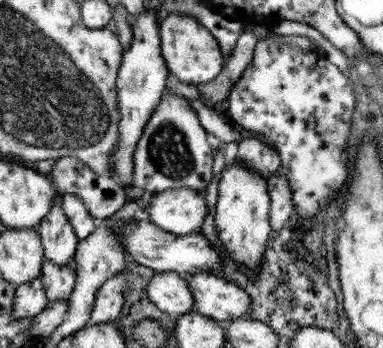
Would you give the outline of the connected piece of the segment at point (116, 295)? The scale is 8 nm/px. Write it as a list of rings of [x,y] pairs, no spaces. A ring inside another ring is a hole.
[[[119,272],[95,294],[89,326],[118,320],[126,298],[124,288],[126,288],[126,276],[123,272]]]

